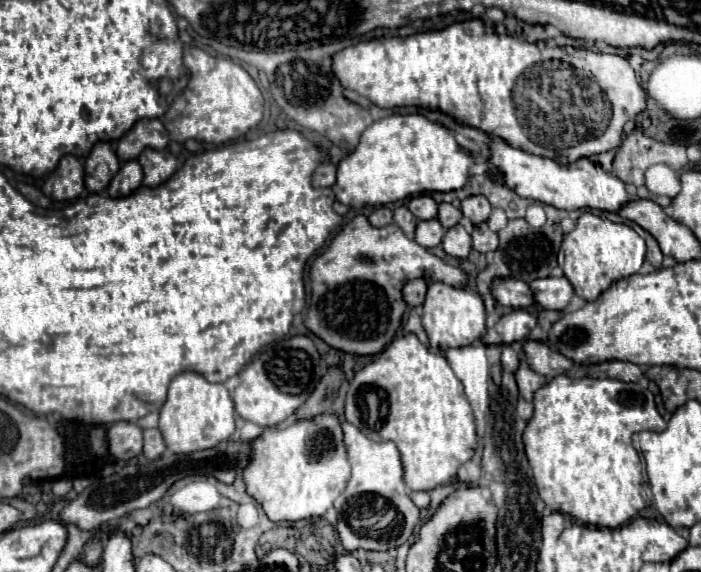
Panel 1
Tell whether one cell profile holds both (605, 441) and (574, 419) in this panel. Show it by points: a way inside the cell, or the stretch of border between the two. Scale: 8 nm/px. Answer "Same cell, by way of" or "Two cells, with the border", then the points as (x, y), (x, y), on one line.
Same cell, by way of (572, 426)

